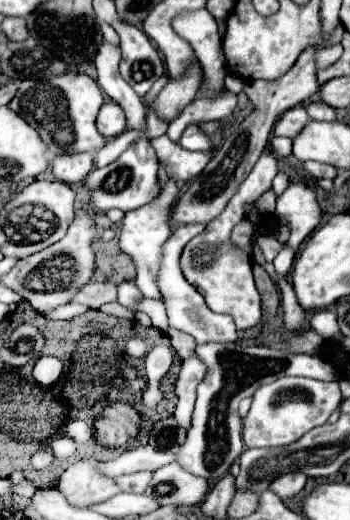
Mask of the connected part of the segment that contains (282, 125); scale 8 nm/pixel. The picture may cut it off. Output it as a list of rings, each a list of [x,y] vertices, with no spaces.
[[[297,105],[297,107],[293,107],[281,115],[281,119],[275,123],[273,135],[293,139],[303,129],[303,123],[307,123],[307,121],[309,121],[307,111],[303,111],[303,105]]]

